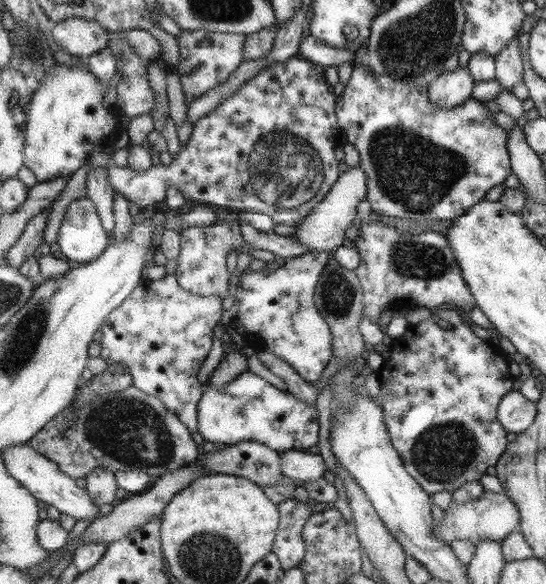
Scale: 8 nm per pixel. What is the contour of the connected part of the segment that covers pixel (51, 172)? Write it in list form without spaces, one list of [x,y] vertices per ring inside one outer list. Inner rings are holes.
[[[57,65],[49,70],[41,84],[32,94],[29,104],[25,104],[27,126],[24,130],[24,166],[35,175],[37,183],[45,183],[53,179],[61,179],[85,165],[96,144],[102,142],[109,146],[110,140],[117,132],[117,122],[107,114],[103,106],[103,96],[99,90],[99,82],[87,67]]]

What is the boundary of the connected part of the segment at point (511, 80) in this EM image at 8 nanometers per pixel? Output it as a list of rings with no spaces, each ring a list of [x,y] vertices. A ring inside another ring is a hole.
[[[515,37],[494,57],[494,80],[502,90],[509,91],[513,85],[523,82],[522,64],[519,42]]]

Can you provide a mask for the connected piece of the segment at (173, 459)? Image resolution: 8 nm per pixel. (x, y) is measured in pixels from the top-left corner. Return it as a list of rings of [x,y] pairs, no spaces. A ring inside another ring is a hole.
[[[133,385],[130,387],[124,388],[119,392],[105,392],[100,395],[95,395],[90,401],[83,403],[80,406],[80,409],[76,412],[76,415],[73,415],[73,412],[76,410],[73,407],[69,407],[68,411],[64,410],[62,414],[58,414],[55,418],[49,420],[47,424],[44,424],[44,428],[40,431],[37,431],[31,439],[28,440],[27,445],[36,449],[38,453],[41,453],[43,456],[48,457],[50,461],[54,461],[61,472],[64,472],[68,477],[76,478],[85,478],[90,474],[95,468],[104,468],[109,472],[115,471],[130,471],[138,470],[147,473],[147,476],[157,476],[161,477],[165,475],[166,472],[171,472],[176,470],[176,468],[183,467],[186,465],[191,465],[192,462],[198,457],[197,456],[197,447],[195,442],[189,438],[189,432],[187,428],[181,424],[181,420],[176,416],[176,413],[173,413],[161,402],[157,397],[149,396],[148,393],[141,392],[141,389],[135,388]]]

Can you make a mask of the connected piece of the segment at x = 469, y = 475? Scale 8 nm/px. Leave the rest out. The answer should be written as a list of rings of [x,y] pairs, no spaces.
[[[454,309],[441,312],[435,311],[428,320],[416,325],[408,325],[403,336],[392,339],[386,344],[380,367],[375,369],[375,373],[380,386],[377,403],[381,406],[384,425],[391,437],[392,447],[399,453],[407,474],[430,496],[444,490],[453,491],[469,482],[479,480],[482,474],[486,474],[485,470],[489,466],[495,466],[500,456],[504,454],[505,446],[508,446],[508,444],[505,440],[505,428],[496,419],[496,408],[501,396],[507,394],[511,388],[516,387],[513,384],[513,376],[507,370],[507,358],[494,342],[479,339],[475,336],[469,329],[469,325],[460,319]]]

